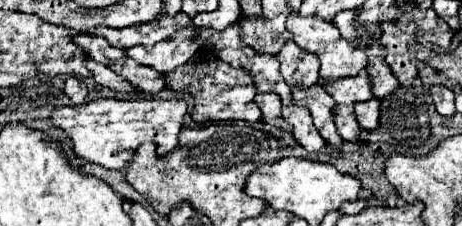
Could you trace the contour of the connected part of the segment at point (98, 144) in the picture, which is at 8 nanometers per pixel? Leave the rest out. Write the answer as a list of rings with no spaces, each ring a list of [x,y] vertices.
[[[96,98],[82,106],[62,106],[50,114],[52,124],[66,130],[74,142],[74,154],[100,164],[104,168],[124,170],[134,158],[134,152],[146,140],[158,146],[158,154],[168,154],[178,148],[178,132],[188,112],[186,100],[116,100]]]

